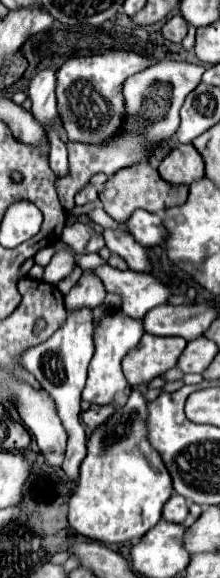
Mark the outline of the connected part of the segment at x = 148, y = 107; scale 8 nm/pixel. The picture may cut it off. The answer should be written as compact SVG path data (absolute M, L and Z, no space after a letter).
M162 60L160 64L130 76L124 84L124 98L126 98L126 116L130 116L124 124L122 136L114 138L104 146L86 146L78 142L68 142L68 158L70 158L70 172L58 182L58 190L64 192L64 198L74 198L96 172L106 172L112 176L120 168L132 166L142 162L148 156L148 150L164 140L170 140L180 124L180 108L184 98L200 84L204 66L178 62L178 60Z

